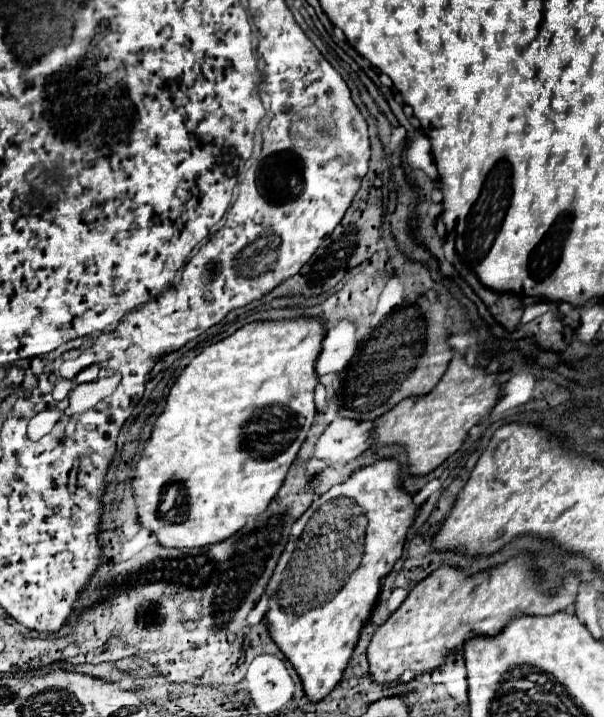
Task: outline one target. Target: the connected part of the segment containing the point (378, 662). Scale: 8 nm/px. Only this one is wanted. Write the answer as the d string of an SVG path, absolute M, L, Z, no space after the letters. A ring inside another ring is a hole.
M529 555L511 559L509 563L467 577L463 571L443 565L409 591L403 605L375 631L371 637L367 659L369 677L377 685L397 681L405 671L425 675L437 671L445 657L459 655L471 637L495 637L513 617L519 615L553 615L571 605L577 597L579 581L567 575L565 585L555 595L539 593L539 583L531 571Z

